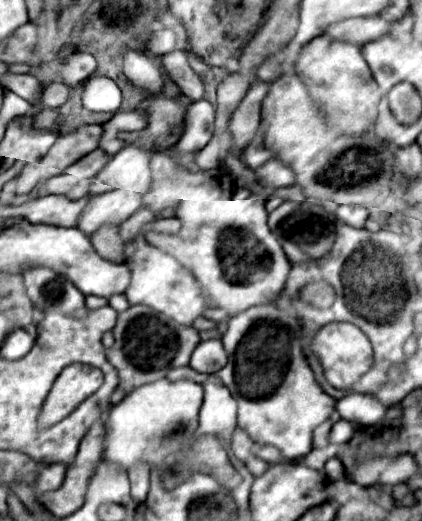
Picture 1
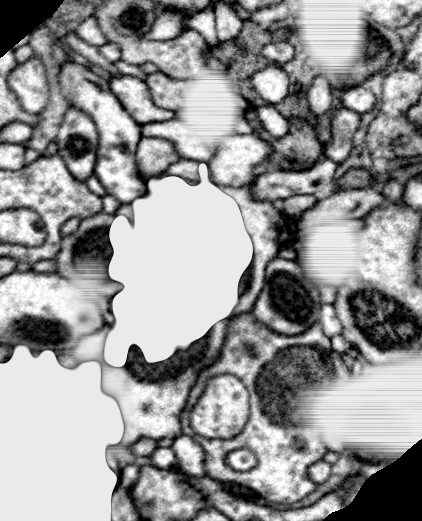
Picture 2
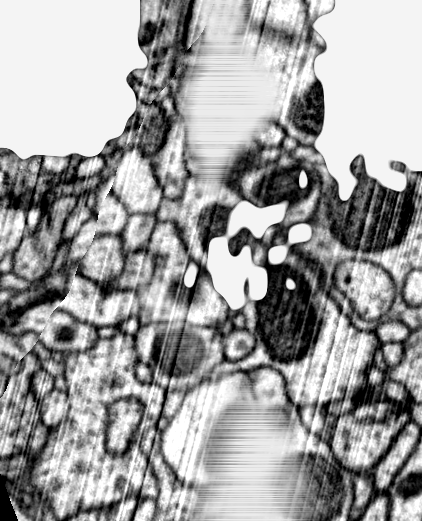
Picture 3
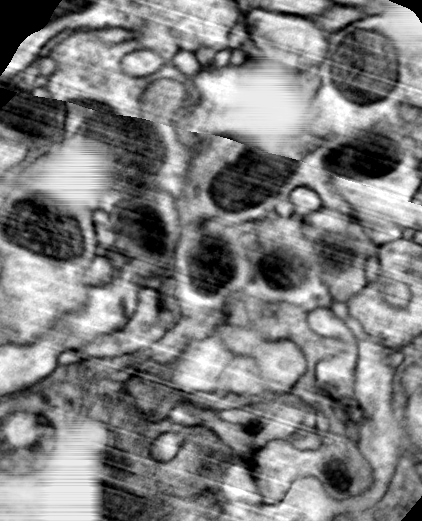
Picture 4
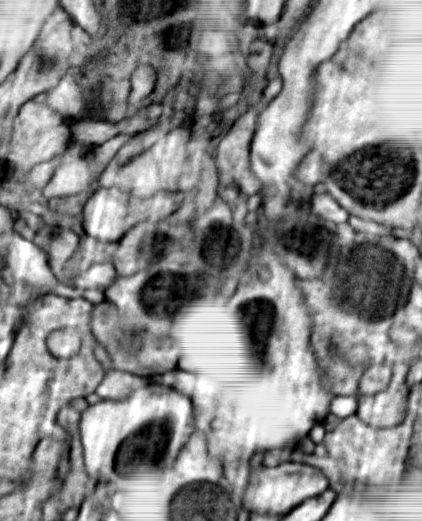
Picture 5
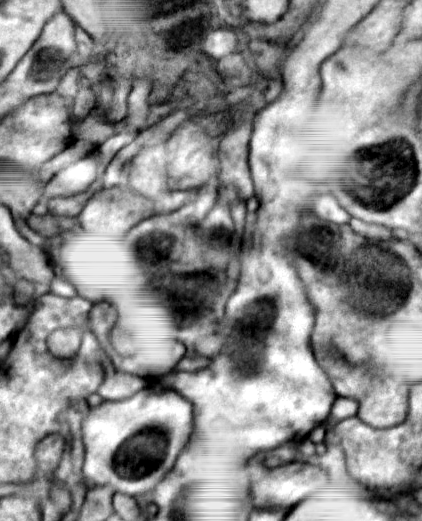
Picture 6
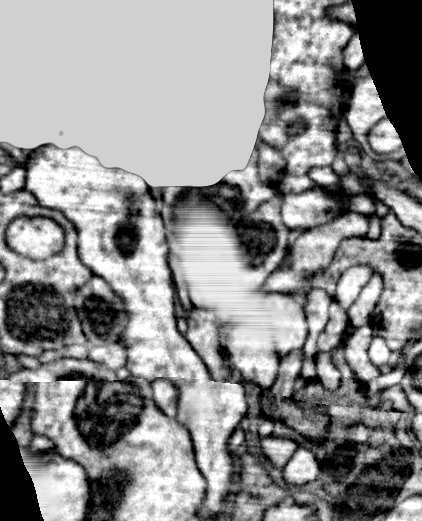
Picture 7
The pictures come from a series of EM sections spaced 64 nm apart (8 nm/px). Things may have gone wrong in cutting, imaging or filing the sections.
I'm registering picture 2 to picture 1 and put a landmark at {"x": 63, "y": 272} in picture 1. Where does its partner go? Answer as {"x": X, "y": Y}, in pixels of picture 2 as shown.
{"x": 95, "y": 143}

